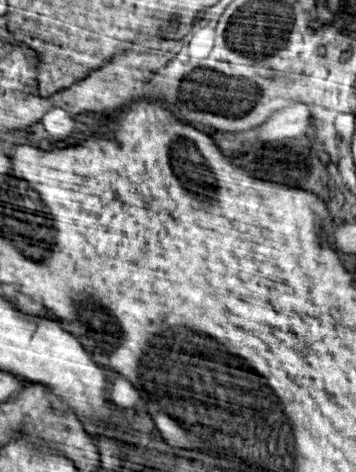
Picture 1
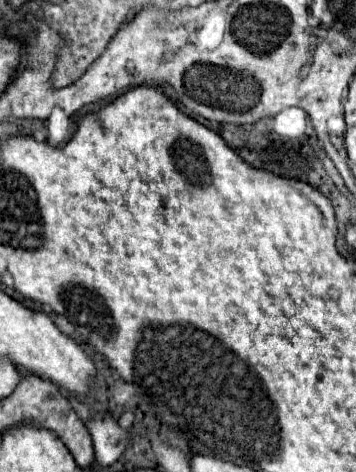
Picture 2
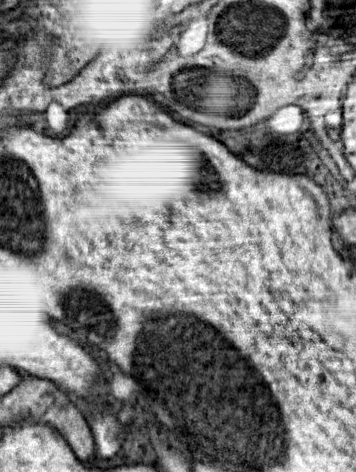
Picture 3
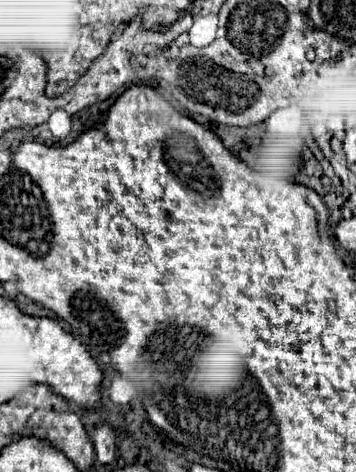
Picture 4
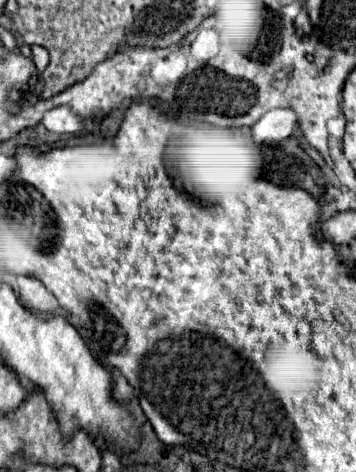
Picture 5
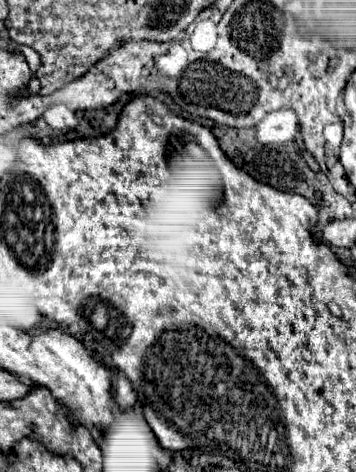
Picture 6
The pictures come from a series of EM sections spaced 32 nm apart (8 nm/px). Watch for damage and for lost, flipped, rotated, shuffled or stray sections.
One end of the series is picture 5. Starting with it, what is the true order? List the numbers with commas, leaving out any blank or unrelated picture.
5, 6, 1, 4, 3, 2

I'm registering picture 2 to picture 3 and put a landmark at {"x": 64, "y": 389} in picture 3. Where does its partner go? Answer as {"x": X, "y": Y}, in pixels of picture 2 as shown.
{"x": 65, "y": 393}

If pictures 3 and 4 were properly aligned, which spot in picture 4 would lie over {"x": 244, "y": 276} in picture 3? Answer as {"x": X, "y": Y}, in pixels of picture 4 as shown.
{"x": 244, "y": 282}

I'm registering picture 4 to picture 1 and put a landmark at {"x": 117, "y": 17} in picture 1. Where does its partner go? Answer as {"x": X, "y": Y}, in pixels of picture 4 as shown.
{"x": 114, "y": 3}

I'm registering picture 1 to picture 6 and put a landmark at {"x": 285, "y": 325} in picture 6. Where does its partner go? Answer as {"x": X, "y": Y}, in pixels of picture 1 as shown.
{"x": 286, "y": 333}

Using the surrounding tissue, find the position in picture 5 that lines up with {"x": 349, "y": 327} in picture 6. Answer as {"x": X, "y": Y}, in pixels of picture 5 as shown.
{"x": 353, "y": 331}

